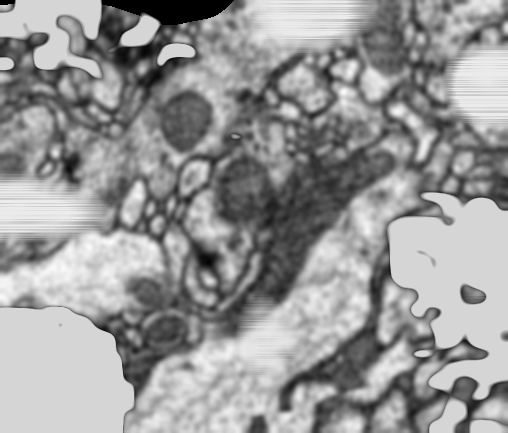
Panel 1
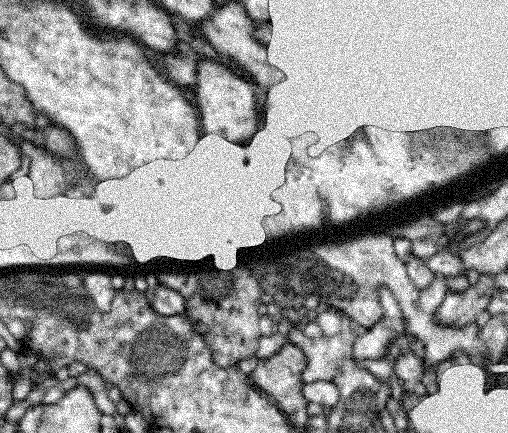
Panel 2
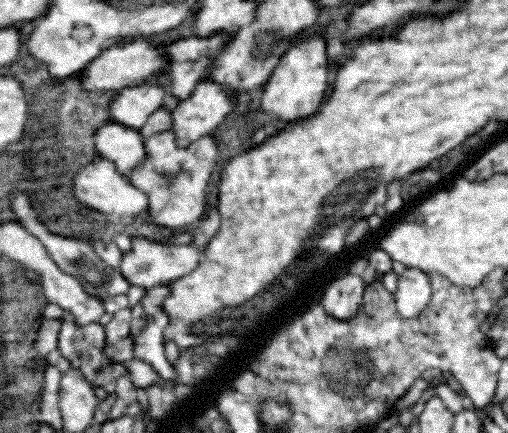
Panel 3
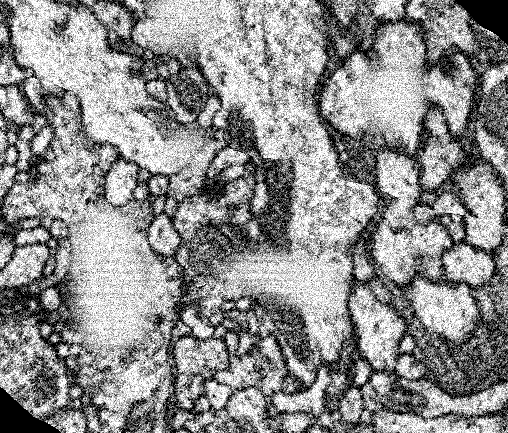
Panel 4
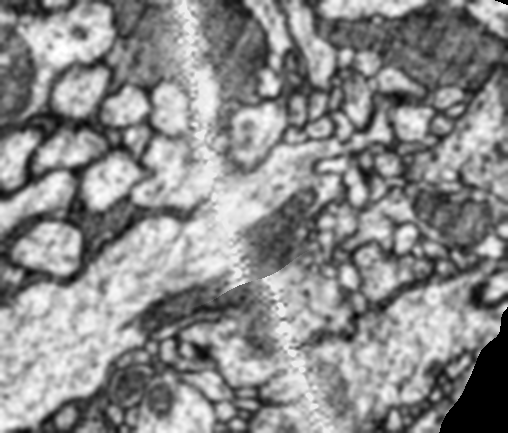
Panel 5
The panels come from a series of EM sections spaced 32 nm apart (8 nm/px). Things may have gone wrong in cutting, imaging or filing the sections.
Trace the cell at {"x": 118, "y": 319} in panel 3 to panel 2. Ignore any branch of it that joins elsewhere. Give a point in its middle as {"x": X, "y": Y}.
{"x": 422, "y": 276}

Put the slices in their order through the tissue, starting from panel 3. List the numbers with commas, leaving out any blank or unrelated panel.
3, 4, 1, 5, 2

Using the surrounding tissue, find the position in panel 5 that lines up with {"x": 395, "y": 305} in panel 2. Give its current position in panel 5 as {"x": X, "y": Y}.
{"x": 336, "y": 159}

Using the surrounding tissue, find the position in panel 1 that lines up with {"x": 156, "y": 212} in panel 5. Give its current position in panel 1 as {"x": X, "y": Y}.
{"x": 372, "y": 315}

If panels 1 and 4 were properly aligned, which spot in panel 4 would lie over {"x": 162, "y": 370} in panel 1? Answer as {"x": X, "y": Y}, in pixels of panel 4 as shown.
{"x": 207, "y": 53}

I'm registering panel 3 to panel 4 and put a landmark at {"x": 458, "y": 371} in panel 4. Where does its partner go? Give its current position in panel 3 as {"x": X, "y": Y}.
{"x": 64, "y": 211}

